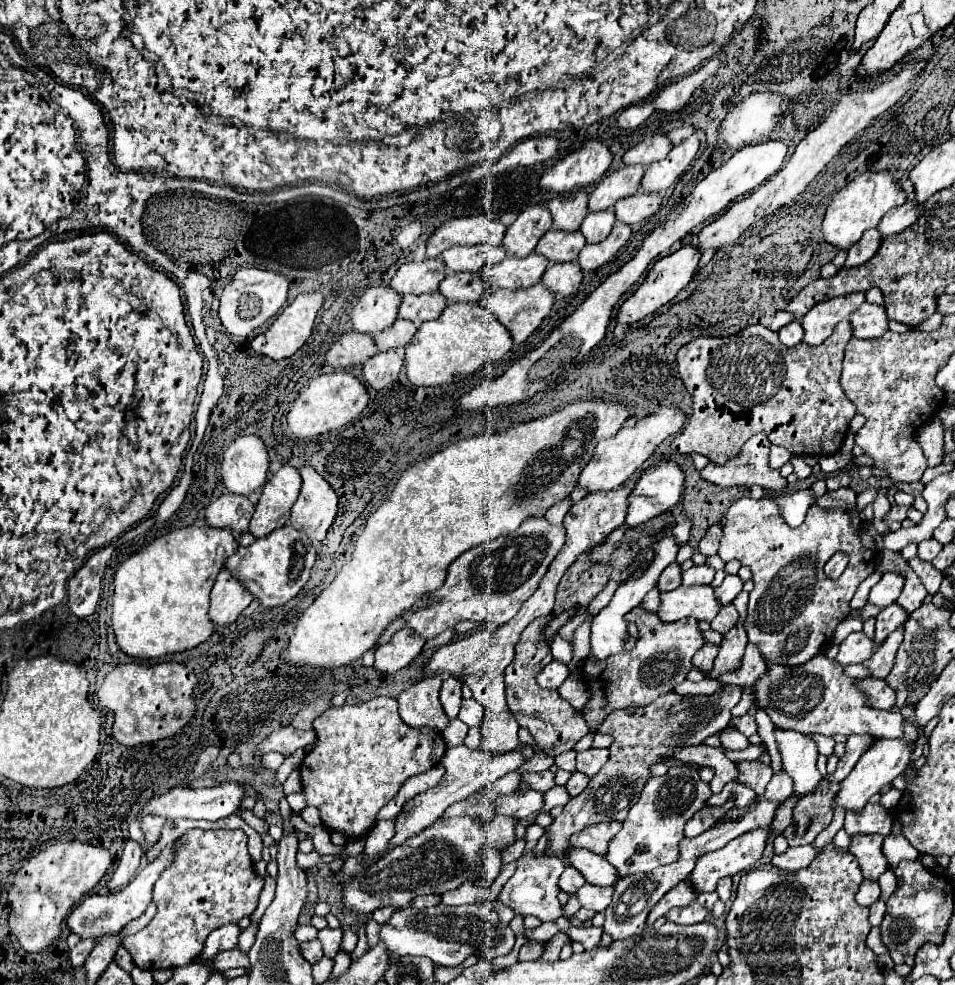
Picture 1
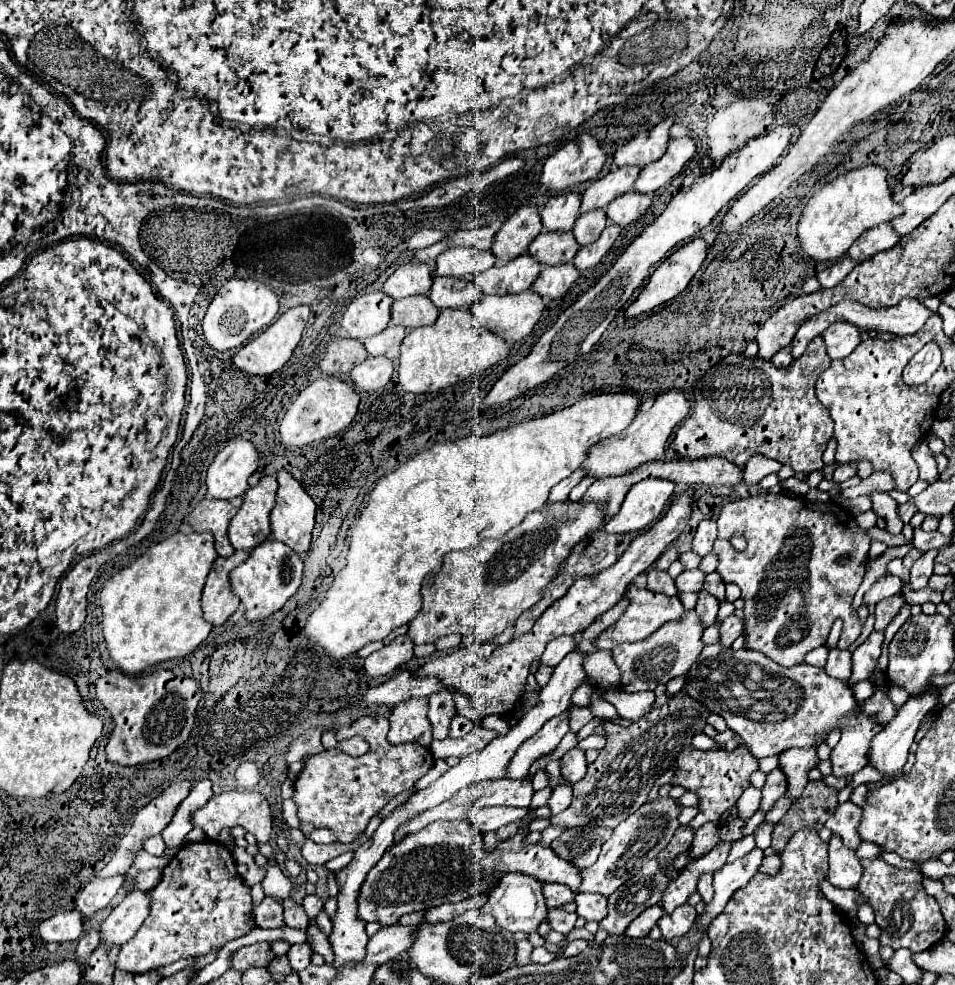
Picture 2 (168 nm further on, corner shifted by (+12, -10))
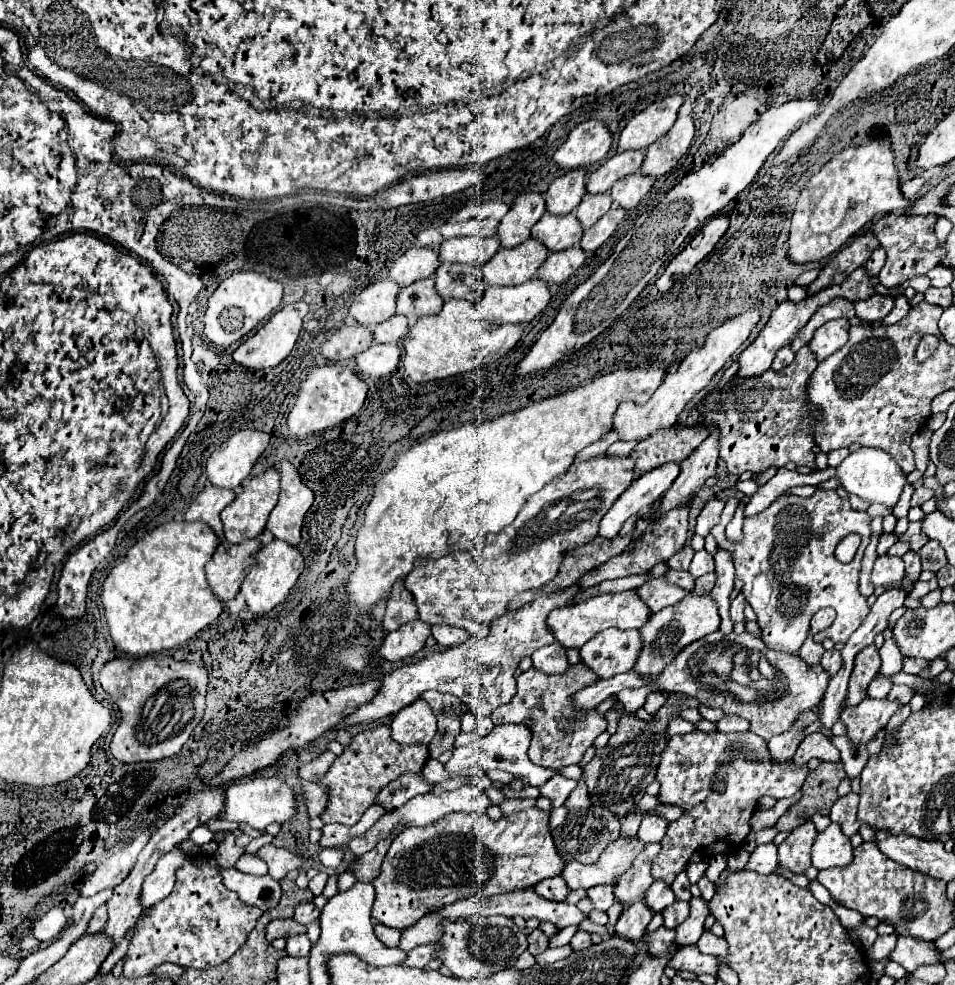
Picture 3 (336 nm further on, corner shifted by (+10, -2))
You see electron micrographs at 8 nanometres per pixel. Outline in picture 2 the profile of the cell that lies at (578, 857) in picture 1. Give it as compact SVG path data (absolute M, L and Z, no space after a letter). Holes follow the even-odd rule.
M438 820L428 824L420 832L408 834L398 844L390 846L382 860L368 872L358 898L358 914L364 922L390 926L404 914L488 894L508 872L530 874L540 882L566 884L576 892L580 886L578 870L570 866L570 862L558 858L552 848L542 844L524 844L526 836L526 830L518 830L512 838L496 842L496 848L488 852L484 848L482 834L474 824L470 824L470 820Z

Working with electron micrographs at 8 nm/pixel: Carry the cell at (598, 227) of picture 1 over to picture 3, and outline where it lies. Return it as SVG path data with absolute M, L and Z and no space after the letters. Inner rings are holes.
M586 194L580 202L580 206L576 208L576 218L580 220L582 228L588 230L610 210L610 206L612 206L610 194L596 194L596 196Z

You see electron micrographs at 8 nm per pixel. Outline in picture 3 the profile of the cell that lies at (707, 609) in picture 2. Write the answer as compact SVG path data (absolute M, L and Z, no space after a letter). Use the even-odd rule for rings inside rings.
M714 572L700 576L700 578L696 580L696 586L694 586L692 592L694 592L694 594L708 594L708 592L712 590L712 586L714 586L714 580L716 580L716 574L714 574Z

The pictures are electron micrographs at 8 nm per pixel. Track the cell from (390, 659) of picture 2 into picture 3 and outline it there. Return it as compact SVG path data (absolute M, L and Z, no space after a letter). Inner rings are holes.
M422 620L406 622L404 626L400 626L398 630L390 632L384 638L384 642L380 646L380 654L388 662L398 662L398 660L414 656L418 650L422 650L428 636L430 636L430 626L426 622L422 622Z

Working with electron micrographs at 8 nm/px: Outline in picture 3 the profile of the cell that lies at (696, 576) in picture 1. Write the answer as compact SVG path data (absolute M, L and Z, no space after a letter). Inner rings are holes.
M706 550L696 552L694 558L692 558L692 564L690 564L688 572L690 572L694 578L700 578L700 576L706 574L706 572L714 572L714 558L712 558Z

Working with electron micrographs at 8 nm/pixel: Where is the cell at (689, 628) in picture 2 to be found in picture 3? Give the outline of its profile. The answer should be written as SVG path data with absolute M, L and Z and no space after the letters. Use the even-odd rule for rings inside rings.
M688 594L682 602L668 606L660 612L654 612L652 618L644 628L640 628L642 636L642 648L638 654L638 660L634 664L634 672L640 674L642 678L652 678L658 676L676 656L682 652L688 644L704 638L706 634L716 632L720 626L720 616L718 616L718 606L710 596L694 596Z

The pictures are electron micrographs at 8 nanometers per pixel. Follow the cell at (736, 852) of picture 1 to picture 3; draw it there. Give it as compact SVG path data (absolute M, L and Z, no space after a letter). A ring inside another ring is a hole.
M656 880L650 888L648 888L648 894L644 894L644 902L654 910L654 912L662 912L666 906L670 906L674 902L674 892L672 888L662 882L662 880Z

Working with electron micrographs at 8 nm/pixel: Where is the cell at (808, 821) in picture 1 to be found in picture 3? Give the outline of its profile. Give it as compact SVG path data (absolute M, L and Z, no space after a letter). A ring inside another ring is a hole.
M820 762L820 766L812 772L808 772L804 786L802 786L802 796L798 802L794 802L788 812L776 822L778 830L790 832L796 826L800 826L806 818L814 816L816 812L828 814L832 804L838 798L838 784L846 776L842 764L832 764L832 762Z

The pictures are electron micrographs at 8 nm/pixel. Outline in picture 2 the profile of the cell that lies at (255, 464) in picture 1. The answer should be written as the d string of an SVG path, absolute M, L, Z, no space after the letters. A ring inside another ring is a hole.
M250 440L230 442L220 450L206 472L206 486L212 498L230 500L248 490L248 478L258 468L258 452Z

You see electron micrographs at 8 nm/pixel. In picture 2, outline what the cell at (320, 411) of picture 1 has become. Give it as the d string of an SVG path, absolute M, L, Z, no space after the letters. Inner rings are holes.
M326 376L314 380L310 386L306 386L300 396L292 402L292 406L286 410L282 424L280 424L280 438L286 446L306 446L310 442L326 440L330 436L336 436L344 428L350 426L358 412L360 396L358 392L342 382L336 376Z

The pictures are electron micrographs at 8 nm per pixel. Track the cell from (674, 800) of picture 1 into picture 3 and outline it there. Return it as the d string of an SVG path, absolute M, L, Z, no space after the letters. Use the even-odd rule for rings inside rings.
M618 836L612 840L606 850L600 854L600 860L594 864L570 862L564 868L562 878L566 880L570 890L592 888L598 884L616 884L622 874L626 874L634 862L634 858L644 850L644 842L638 836Z

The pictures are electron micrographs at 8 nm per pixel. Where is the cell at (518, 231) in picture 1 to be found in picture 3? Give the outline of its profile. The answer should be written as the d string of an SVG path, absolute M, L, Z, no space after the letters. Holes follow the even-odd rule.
M522 194L514 200L510 212L498 226L498 238L504 248L520 246L530 238L530 228L544 216L546 204L540 194Z

